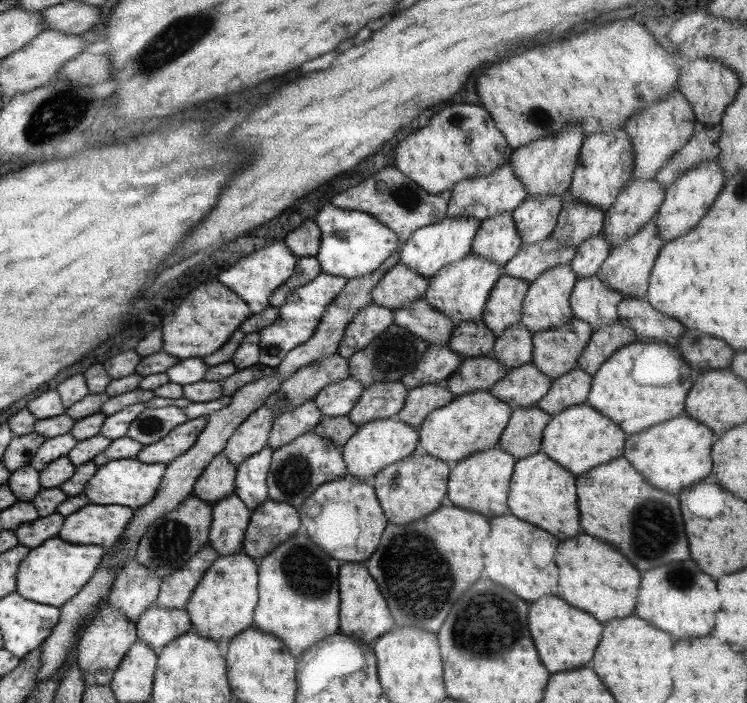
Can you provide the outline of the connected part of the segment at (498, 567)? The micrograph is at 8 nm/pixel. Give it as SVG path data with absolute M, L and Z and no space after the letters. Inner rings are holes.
M495 516L488 521L490 531L487 538L483 538L483 542L481 542L485 576L489 580L509 588L513 594L517 594L525 602L533 602L541 596L555 596L557 594L555 558L545 568L535 568L531 558L527 556L527 546L533 538L543 538L543 540L551 542L551 546L559 544L559 540L555 540L555 536L543 532L541 528L525 524L523 520L517 520L515 516Z

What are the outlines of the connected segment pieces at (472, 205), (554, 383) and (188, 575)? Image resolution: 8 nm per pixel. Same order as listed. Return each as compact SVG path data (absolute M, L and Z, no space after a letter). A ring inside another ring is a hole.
M507 161L507 163L497 167L495 171L487 173L487 175L477 176L473 179L463 179L461 182L455 183L450 190L446 216L475 217L477 221L481 222L501 211L511 214L513 209L517 208L526 198L525 194L527 194L527 191L523 187L523 183L515 177L515 173L513 173L513 169Z
M576 366L552 379L549 390L535 403L535 407L553 416L571 405L586 402L591 388L591 377Z
M208 544L201 547L183 567L162 579L155 604L163 609L185 609L193 589L217 557L218 554Z

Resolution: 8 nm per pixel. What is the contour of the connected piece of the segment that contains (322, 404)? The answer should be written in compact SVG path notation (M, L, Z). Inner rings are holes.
M345 377L319 389L313 402L322 415L327 417L346 415L359 400L363 385L353 377Z

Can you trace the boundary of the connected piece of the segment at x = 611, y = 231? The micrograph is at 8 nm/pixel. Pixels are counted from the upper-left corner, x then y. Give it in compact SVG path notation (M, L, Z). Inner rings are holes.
M654 178L645 181L630 179L604 212L600 234L609 248L620 244L655 218L663 198L664 188Z

